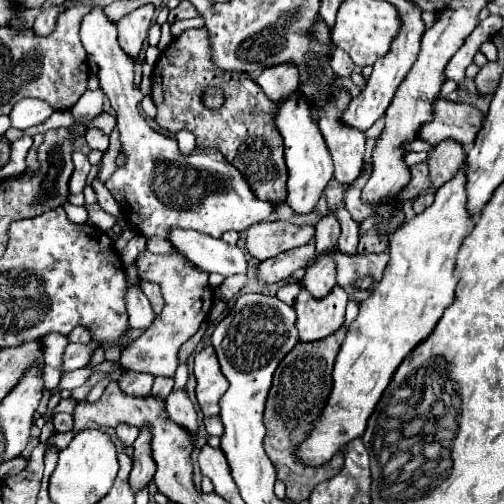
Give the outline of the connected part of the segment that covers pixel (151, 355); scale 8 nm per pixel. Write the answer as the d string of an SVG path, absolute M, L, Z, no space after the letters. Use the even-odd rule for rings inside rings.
M143 251L137 257L139 275L147 281L157 281L161 285L161 293L165 299L163 311L155 317L151 327L135 341L131 341L123 353L119 363L125 369L141 371L149 375L165 375L173 377L175 369L179 365L177 351L179 347L199 329L201 321L207 319L211 305L213 305L213 287L207 283L207 273L199 271L197 267L189 265L187 261L175 257L175 255L153 255L149 251Z

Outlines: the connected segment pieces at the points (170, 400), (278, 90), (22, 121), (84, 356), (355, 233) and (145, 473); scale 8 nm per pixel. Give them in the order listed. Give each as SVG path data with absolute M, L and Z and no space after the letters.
M185 389L173 391L165 401L165 409L167 409L171 421L181 425L185 431L189 431L189 435L197 437L197 413L195 413L195 407L189 401Z
M281 63L277 67L263 69L257 83L277 103L279 99L283 99L283 95L289 95L291 91L299 89L299 75L299 67L295 67L293 63Z
M25 98L18 101L9 117L13 119L13 128L27 129L31 125L43 123L51 115L51 107L47 107L45 101L36 98Z
M69 343L67 349L65 349L65 355L63 355L63 367L61 371L63 373L69 373L69 371L75 371L79 367L87 367L91 355L93 355L93 347L85 347L85 345L79 345L79 343Z
M339 207L339 209L331 209L341 223L341 237L339 237L339 245L337 249L343 255L357 255L357 245L359 245L359 223L351 219L349 211Z
M145 425L139 429L139 437L133 443L133 471L131 471L131 487L133 491L145 487L155 475L155 461L151 455L151 429Z

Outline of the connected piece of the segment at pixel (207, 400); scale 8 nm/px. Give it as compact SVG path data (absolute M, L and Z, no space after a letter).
M207 345L195 355L195 377L197 377L197 401L205 417L219 415L219 399L227 391L227 379L221 375L221 367L215 349Z

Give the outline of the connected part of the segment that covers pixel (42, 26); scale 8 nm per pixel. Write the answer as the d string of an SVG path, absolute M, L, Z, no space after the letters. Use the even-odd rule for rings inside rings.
M51 5L47 9L43 9L43 13L37 17L33 31L37 35L51 35L55 31L55 23L57 23L57 15L59 15L59 7Z

